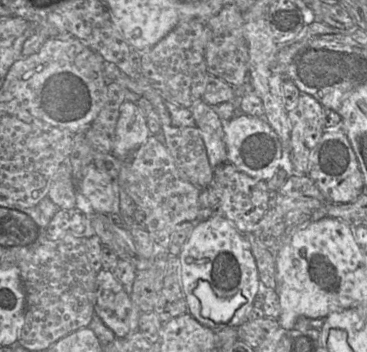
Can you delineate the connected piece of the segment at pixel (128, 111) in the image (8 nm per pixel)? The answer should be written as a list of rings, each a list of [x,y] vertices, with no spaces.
[[[124,101],[116,125],[112,154],[126,158],[138,149],[149,137],[146,118],[136,103]]]

